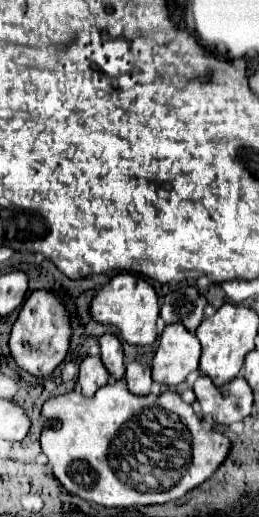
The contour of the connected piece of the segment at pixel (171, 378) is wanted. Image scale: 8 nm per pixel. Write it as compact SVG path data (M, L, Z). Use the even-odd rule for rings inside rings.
M170 324L160 334L160 344L152 360L152 380L164 386L176 386L186 376L198 370L200 342L198 338L182 328L182 324Z

